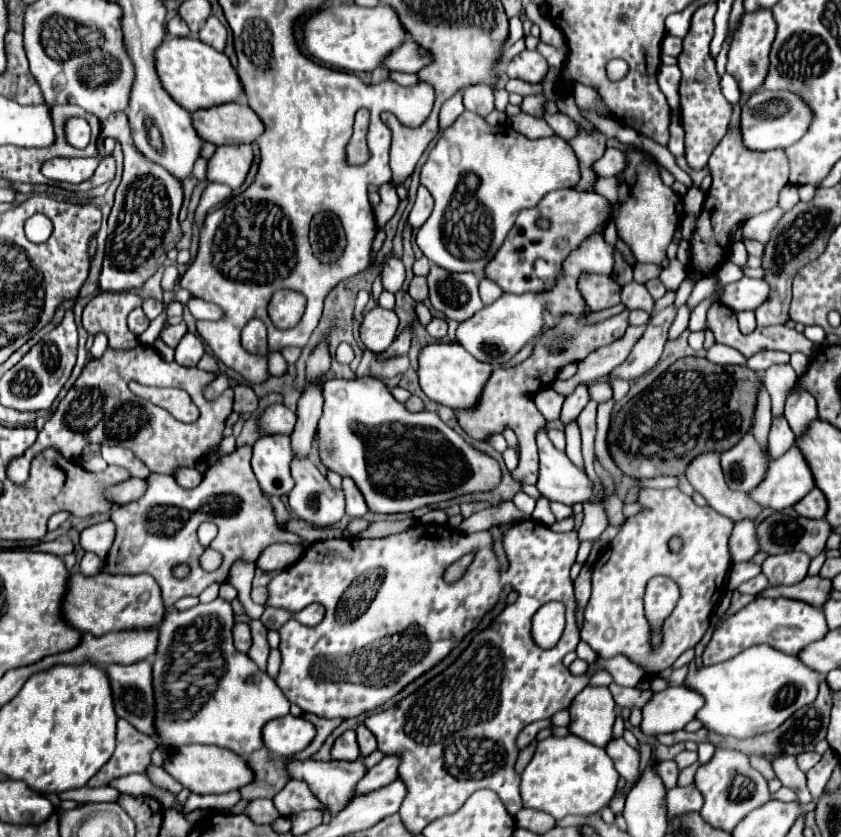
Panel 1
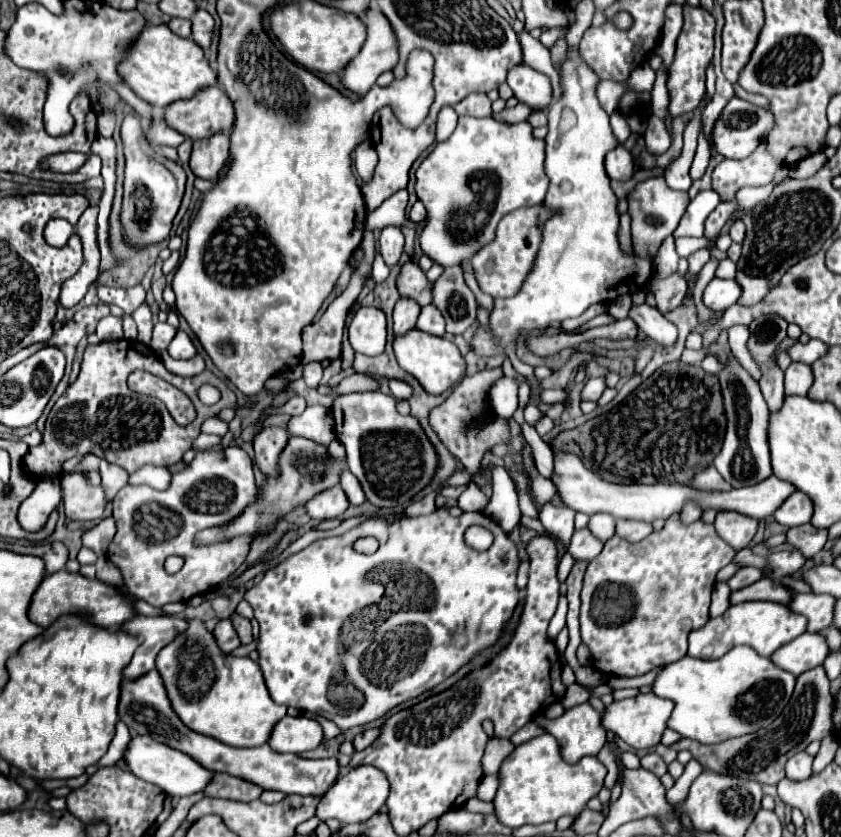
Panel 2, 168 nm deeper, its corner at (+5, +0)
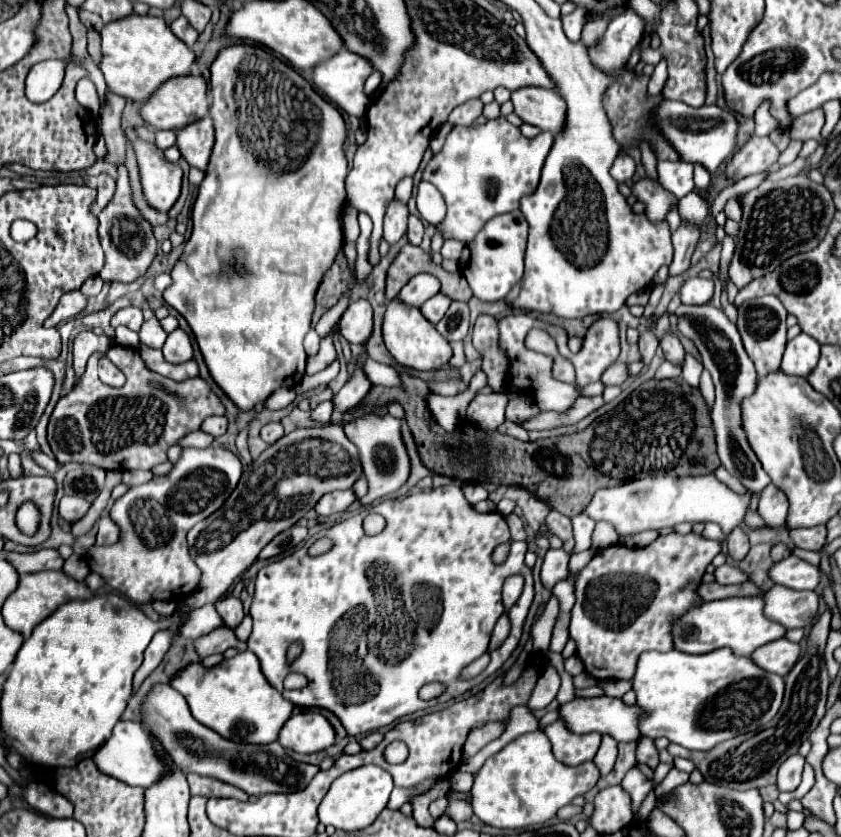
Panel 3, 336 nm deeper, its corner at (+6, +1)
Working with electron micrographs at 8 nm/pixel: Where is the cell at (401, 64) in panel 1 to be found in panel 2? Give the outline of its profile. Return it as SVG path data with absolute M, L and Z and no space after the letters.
M370 6L366 10L366 24L368 24L368 38L360 50L360 54L346 66L344 76L342 76L342 84L356 92L358 96L364 96L376 82L376 78L386 72L392 70L398 64L398 40L394 40L394 30L390 28L390 22L386 20L386 16L382 16L382 12L376 6Z

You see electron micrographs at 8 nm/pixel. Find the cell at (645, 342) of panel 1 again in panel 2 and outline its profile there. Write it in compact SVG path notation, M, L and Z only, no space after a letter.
M672 274L664 280L658 280L658 278L652 278L652 292L656 296L656 306L662 314L668 314L670 310L674 310L684 294L686 294L686 278L678 276L678 274Z

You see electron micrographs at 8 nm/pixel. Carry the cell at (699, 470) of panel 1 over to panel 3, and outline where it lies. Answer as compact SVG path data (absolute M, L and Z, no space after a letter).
M737 527L727 537L727 555L733 561L743 561L747 553L749 553L749 539L747 539L745 531L741 527Z

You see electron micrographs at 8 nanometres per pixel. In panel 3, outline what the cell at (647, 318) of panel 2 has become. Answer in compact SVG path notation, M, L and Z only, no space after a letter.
M669 333L669 335L665 335L661 339L661 349L663 349L667 361L671 361L673 365L683 367L683 363L685 363L685 349L681 347L679 339L673 333Z

